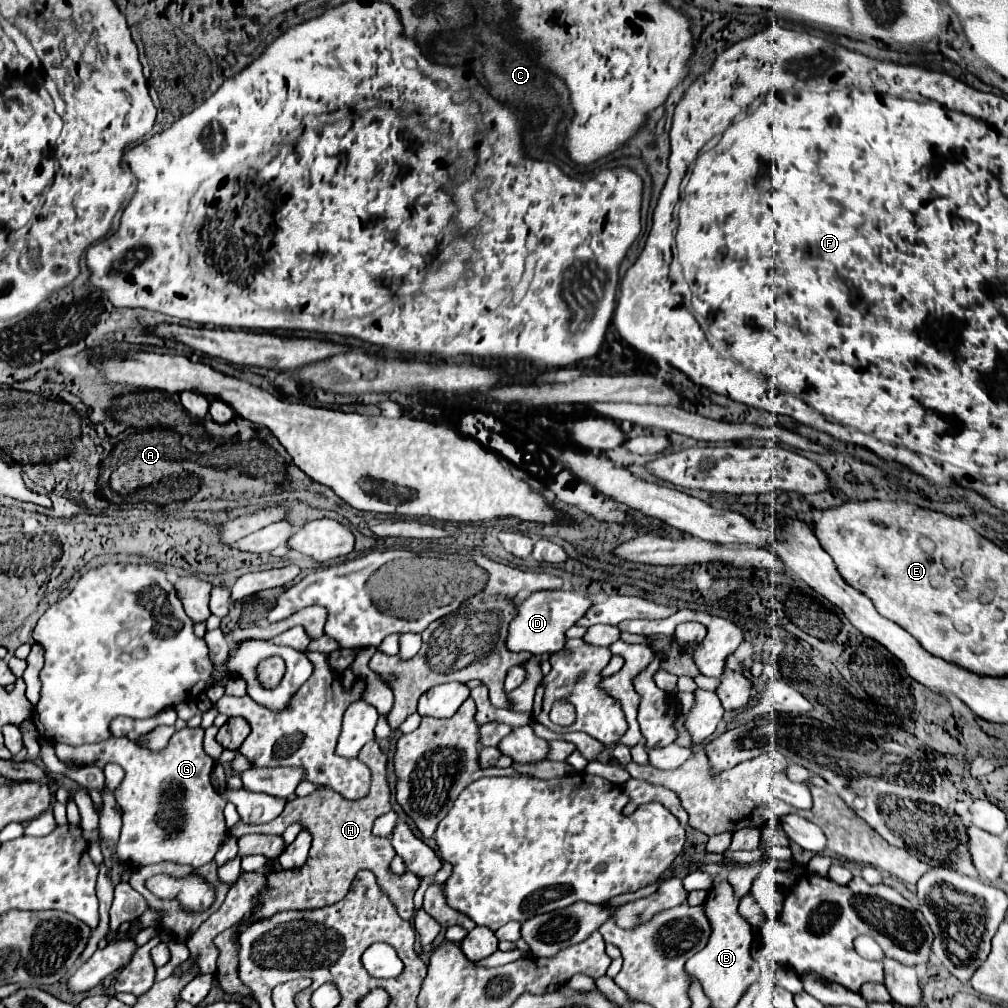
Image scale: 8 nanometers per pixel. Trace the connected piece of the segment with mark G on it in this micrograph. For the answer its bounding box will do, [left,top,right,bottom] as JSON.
[55,727,226,869]

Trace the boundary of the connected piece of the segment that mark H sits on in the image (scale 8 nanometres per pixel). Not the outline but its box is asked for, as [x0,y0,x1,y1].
[230,741,420,927]

